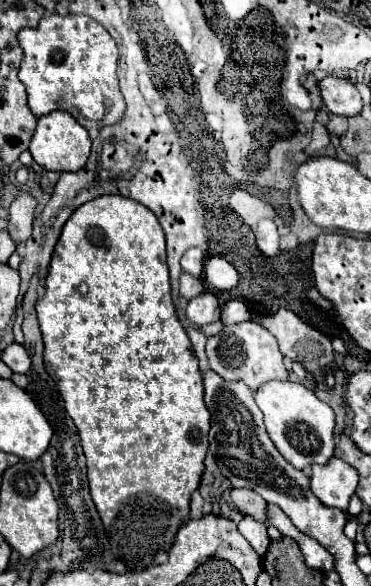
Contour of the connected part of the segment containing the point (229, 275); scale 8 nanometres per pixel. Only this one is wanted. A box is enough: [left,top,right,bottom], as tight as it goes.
[205,256,237,290]

